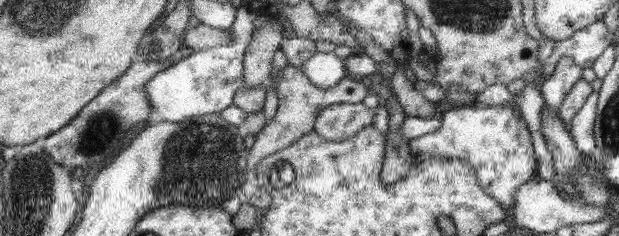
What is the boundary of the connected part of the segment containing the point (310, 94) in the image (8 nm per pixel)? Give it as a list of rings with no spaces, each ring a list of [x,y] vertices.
[[[287,63],[283,70],[277,70],[274,73],[274,79],[270,82],[267,81],[264,87],[269,87],[269,83],[274,86],[272,91],[277,96],[278,106],[273,119],[269,119],[263,125],[263,129],[255,134],[253,146],[246,153],[248,157],[247,183],[245,184],[244,192],[247,195],[247,199],[245,201],[257,209],[258,213],[265,212],[271,203],[271,194],[266,191],[267,186],[263,189],[263,185],[256,182],[259,163],[269,155],[290,147],[293,142],[297,142],[303,135],[310,133],[319,112],[324,107],[338,103],[362,103],[362,99],[370,92],[367,81],[358,80],[350,76],[344,77],[334,87],[329,87],[328,89],[314,87],[310,80],[302,73],[301,69],[291,66],[289,63]]]

